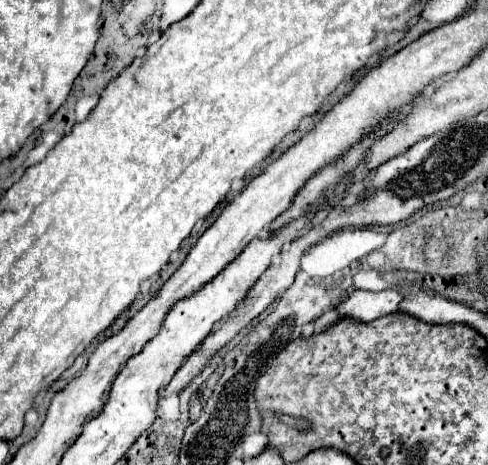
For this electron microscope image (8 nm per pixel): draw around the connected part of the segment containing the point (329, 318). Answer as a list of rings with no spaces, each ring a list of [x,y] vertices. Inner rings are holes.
[[[327,311],[327,313],[323,313],[323,315],[313,323],[313,333],[323,333],[323,331],[327,331],[327,329],[333,327],[339,319],[341,319],[341,315],[339,315],[337,311]]]

